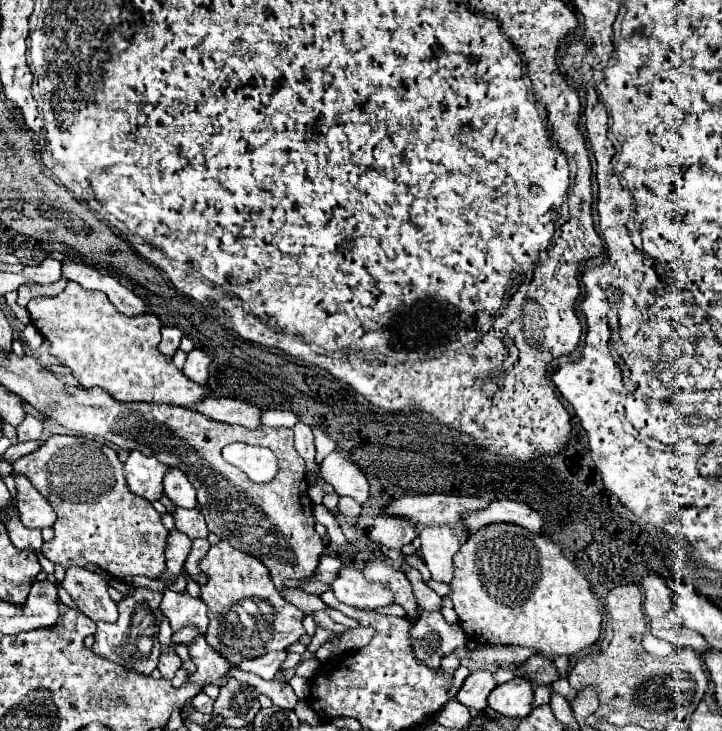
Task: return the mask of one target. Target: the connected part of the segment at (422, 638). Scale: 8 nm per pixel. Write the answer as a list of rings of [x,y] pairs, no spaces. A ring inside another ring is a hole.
[[[422,611],[418,621],[414,623],[412,627],[412,643],[416,643],[416,657],[428,665],[428,667],[438,667],[440,665],[440,659],[448,653],[452,653],[454,649],[458,647],[464,647],[466,645],[466,635],[462,631],[462,627],[456,623],[456,625],[450,625],[440,611]]]

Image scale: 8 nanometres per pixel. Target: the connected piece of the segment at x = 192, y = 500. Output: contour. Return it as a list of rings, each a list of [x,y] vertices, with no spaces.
[[[170,467],[168,473],[164,475],[164,493],[172,503],[180,507],[188,507],[188,509],[196,507],[196,491],[192,483],[186,479],[186,475],[176,467]]]

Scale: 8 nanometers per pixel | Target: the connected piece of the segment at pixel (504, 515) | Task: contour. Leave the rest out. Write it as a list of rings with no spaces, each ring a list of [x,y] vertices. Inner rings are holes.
[[[510,499],[492,501],[484,511],[476,511],[474,515],[468,515],[462,521],[462,525],[468,529],[468,533],[472,533],[488,523],[500,523],[500,521],[516,523],[520,527],[526,527],[532,533],[540,533],[546,527],[546,521],[538,511],[534,511],[526,503],[518,503]]]

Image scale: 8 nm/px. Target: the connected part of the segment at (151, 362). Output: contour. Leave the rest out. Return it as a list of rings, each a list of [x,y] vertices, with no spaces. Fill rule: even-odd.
[[[68,281],[66,289],[56,297],[34,297],[28,303],[32,325],[50,341],[50,353],[60,359],[60,363],[72,369],[72,375],[82,387],[102,387],[118,401],[150,401],[150,403],[168,403],[188,409],[196,409],[196,403],[210,395],[210,387],[194,383],[188,379],[174,363],[172,357],[166,357],[158,351],[160,343],[160,319],[156,315],[126,317],[114,309],[108,297],[100,291],[86,291],[80,283]]]

